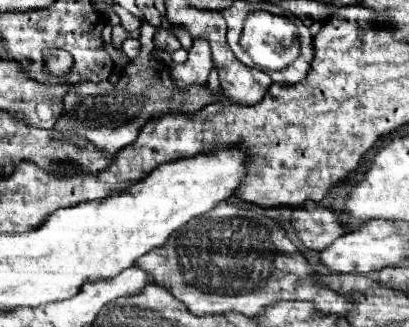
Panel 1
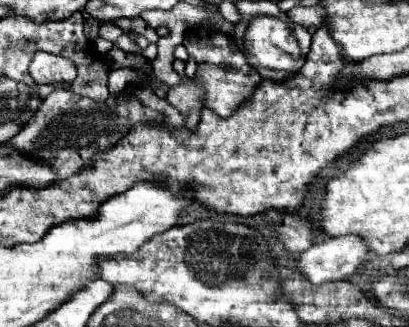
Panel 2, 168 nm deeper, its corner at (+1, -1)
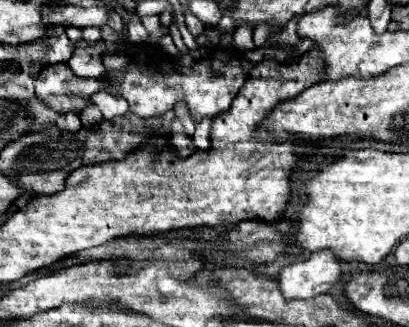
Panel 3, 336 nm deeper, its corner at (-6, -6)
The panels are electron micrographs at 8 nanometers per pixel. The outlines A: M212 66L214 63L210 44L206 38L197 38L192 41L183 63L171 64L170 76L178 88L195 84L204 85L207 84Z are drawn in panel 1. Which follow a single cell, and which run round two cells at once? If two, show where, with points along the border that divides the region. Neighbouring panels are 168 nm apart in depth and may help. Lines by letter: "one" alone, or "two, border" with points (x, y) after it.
A: one

